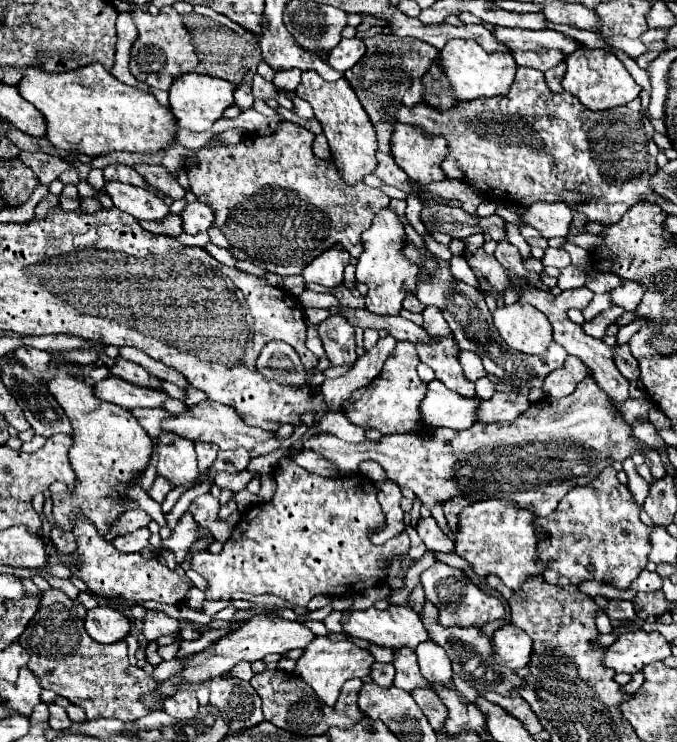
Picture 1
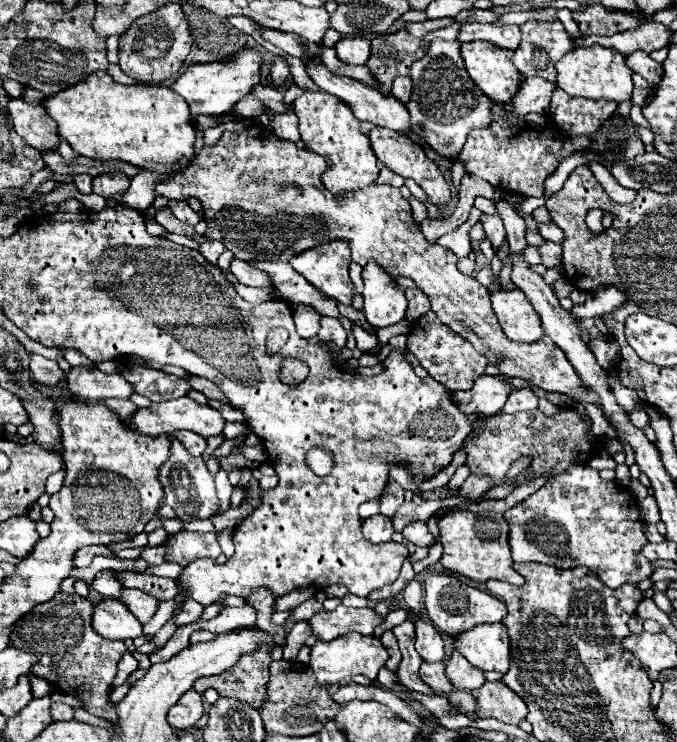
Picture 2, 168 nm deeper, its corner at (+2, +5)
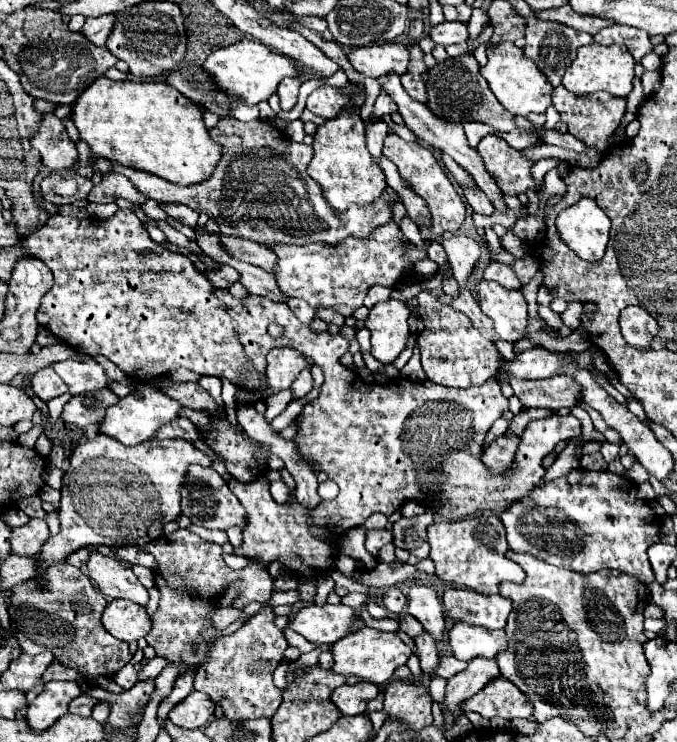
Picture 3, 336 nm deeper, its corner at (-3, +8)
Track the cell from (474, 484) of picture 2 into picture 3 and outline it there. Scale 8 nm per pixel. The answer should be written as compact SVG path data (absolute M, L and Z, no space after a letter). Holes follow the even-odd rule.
M499 436L485 452L483 452L483 464L485 468L497 476L497 474L505 474L511 466L513 466L513 458L517 452L517 444L519 438L507 438L507 436Z

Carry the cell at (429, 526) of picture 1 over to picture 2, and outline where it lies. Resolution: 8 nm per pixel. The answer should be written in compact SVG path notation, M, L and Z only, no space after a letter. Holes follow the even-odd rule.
M412 521L408 527L404 527L402 535L408 543L414 543L416 547L430 547L432 543L432 535L424 521Z

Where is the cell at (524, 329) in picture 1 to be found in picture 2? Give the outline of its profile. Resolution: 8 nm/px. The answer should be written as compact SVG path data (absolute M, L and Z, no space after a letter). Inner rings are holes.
M500 287L498 291L490 293L490 301L492 311L508 339L534 343L544 335L540 317L536 317L532 303L520 289Z

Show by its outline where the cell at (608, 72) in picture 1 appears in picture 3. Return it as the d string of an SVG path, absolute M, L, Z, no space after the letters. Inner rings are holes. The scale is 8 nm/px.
M589 44L581 46L577 50L577 58L563 74L563 86L573 94L591 94L597 90L605 90L613 96L627 98L633 90L633 56L629 54L627 46L613 44L613 46L601 46L601 44Z

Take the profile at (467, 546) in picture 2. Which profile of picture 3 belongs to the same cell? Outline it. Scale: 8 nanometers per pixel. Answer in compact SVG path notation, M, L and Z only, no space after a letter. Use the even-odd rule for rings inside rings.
M471 516L463 520L441 520L429 526L429 558L435 562L435 574L455 586L465 586L481 594L497 594L497 586L503 580L523 582L525 570L507 558L509 544L505 538L505 526L499 518Z

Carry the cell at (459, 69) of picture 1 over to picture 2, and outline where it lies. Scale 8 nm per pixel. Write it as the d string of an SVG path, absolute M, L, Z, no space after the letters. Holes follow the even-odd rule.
M488 41L462 45L462 57L470 77L496 103L510 103L522 85L522 75L512 63L512 51Z

